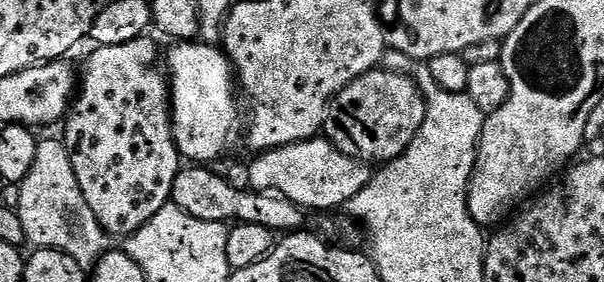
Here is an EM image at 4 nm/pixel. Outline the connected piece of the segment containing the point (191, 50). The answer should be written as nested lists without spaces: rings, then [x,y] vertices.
[[[178,41],[171,47],[174,48],[170,51],[168,82],[174,116],[174,140],[179,156],[194,165],[213,164],[213,159],[220,158],[240,139],[236,72],[221,46],[201,41]]]

